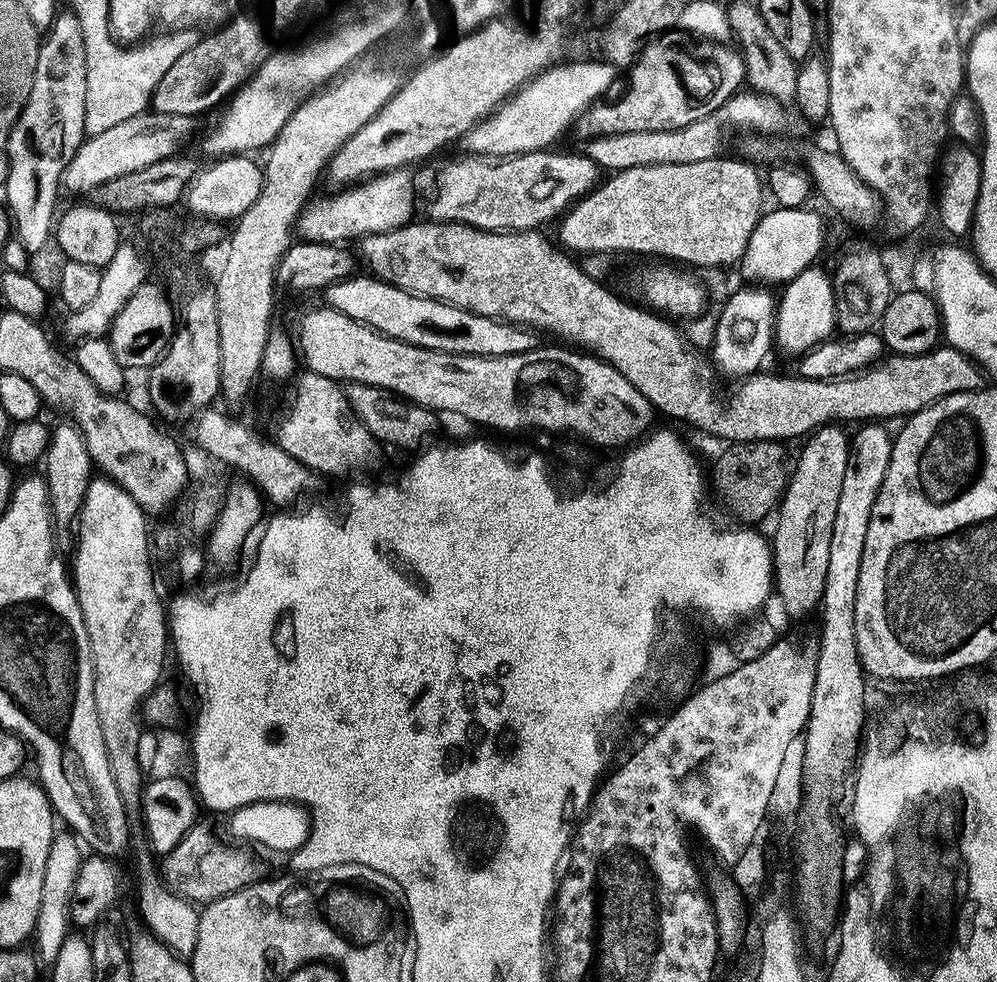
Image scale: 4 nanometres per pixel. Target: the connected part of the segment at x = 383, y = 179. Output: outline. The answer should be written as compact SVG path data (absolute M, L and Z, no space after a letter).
M404 170L385 172L359 186L340 190L337 196L313 199L300 216L298 232L309 244L347 245L347 240L359 241L380 232L393 232L406 224L413 223L416 212L416 192L412 180Z

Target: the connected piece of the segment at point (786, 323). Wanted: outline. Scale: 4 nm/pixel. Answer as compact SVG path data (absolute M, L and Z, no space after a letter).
M820 266L807 268L797 280L791 281L783 289L784 297L779 297L775 312L774 340L778 348L800 358L830 340L837 329L837 291L833 277L829 273L827 276Z

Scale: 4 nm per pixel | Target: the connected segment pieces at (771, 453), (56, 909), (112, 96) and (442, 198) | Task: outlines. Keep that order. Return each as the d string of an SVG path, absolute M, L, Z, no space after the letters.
M777 441L732 444L724 451L714 468L714 488L725 506L746 526L758 526L777 511L787 490L790 470L786 468L785 448Z
M57 831L50 850L50 862L46 862L46 882L42 885L42 910L38 914L34 933L34 945L36 944L37 948L35 951L39 959L48 966L55 963L58 954L62 954L62 946L70 935L70 913L76 895L75 886L81 864L86 859L85 853L80 853L80 850L82 851L82 844L71 831Z
M81 11L79 13L82 22L82 34L86 45L87 60L87 92L86 92L86 126L84 127L87 137L96 137L104 134L111 128L131 120L138 115L147 113L152 106L155 91L166 73L194 47L196 40L191 37L191 33L184 30L172 30L162 32L162 35L153 35L142 43L125 46L122 45L111 33L105 28L98 29L97 32L92 30L92 24L88 13Z
M552 150L529 152L527 156L513 156L493 162L488 158L467 158L448 164L436 180L436 197L428 212L433 221L442 224L465 224L478 232L534 232L543 229L552 219L559 219L574 203L596 190L602 170L584 154L554 154Z

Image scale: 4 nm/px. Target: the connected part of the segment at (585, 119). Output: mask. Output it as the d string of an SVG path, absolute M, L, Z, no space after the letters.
M677 30L669 32L667 35L661 35L659 38L653 39L651 43L644 48L639 55L639 59L631 65L632 77L628 80L628 93L621 100L616 100L613 104L607 102L597 102L580 117L574 125L574 132L581 136L584 142L596 140L603 136L626 135L626 134L646 134L647 132L670 132L682 131L687 127L694 125L696 122L702 122L703 119L710 118L720 107L726 106L731 99L734 99L738 93L745 87L748 71L744 65L744 53L732 46L700 46L704 48L696 48L697 41L691 35L685 34L683 31Z

